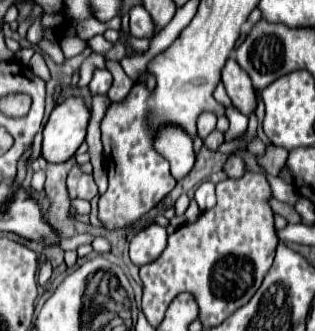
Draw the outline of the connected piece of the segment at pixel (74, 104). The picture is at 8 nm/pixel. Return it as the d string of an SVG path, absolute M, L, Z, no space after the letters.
M70 97L60 101L44 125L42 157L48 163L66 163L82 145L88 127L88 107L82 99Z

